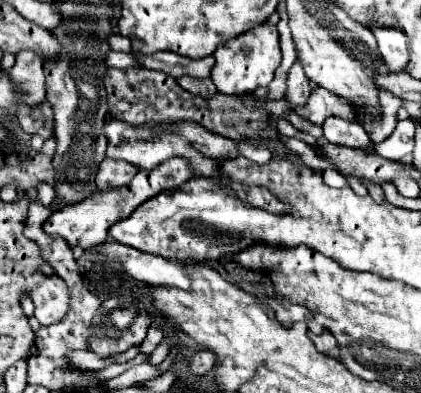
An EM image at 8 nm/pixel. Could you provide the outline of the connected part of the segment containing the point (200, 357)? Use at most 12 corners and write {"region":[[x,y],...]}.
{"region":[[207,349],[195,353],[191,371],[205,375],[215,365],[215,355]]}

